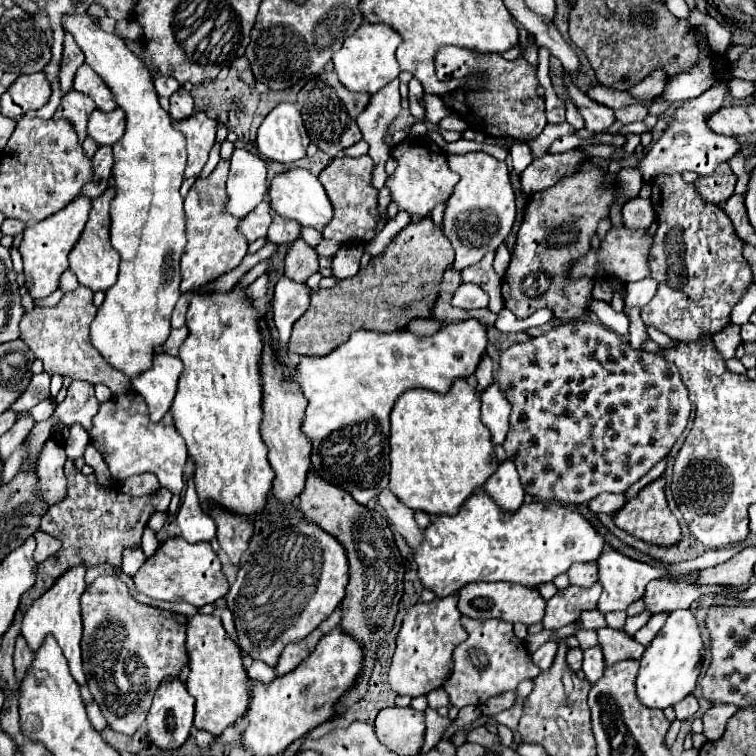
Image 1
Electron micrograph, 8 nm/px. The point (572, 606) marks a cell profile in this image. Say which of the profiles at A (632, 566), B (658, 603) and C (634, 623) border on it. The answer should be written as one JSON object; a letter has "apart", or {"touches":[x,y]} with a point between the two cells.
{"A":{"touches":[600,593]},"B":"apart","C":"apart"}

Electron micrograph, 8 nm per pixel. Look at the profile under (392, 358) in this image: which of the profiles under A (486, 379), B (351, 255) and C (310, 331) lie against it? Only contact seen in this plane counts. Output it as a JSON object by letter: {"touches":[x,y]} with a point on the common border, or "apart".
{"A":{"touches":[478,363]},"B":"apart","C":{"touches":[349,336]}}

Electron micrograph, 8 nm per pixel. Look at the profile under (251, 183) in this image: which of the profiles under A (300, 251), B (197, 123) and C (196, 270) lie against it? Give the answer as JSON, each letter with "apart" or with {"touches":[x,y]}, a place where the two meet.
{"A":"apart","B":"apart","C":{"touches":[227,195]}}

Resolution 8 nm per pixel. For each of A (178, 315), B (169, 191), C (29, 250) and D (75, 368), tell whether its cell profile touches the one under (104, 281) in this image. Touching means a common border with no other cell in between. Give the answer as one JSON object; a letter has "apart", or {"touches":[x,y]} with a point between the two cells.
{"A":"apart","B":{"touches":[110,236]},"C":{"touches":[80,235]},"D":{"touches":[86,286]}}

